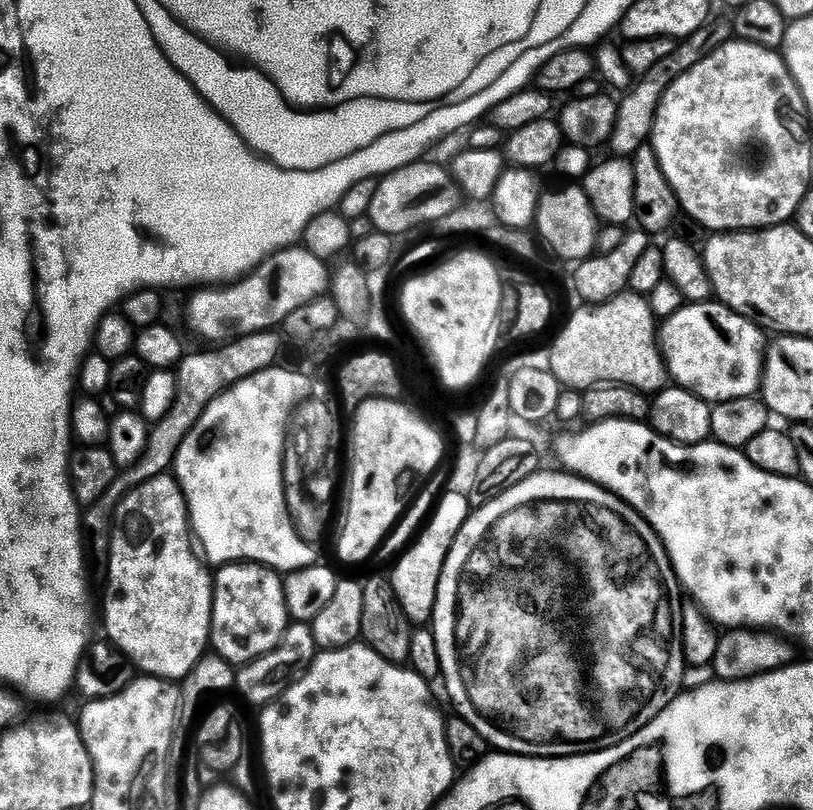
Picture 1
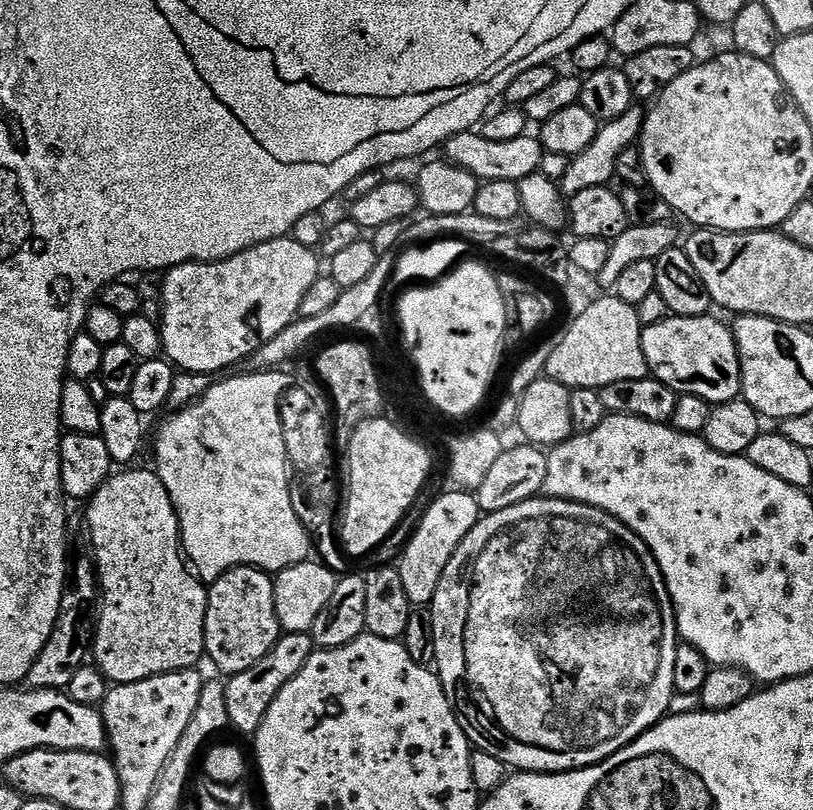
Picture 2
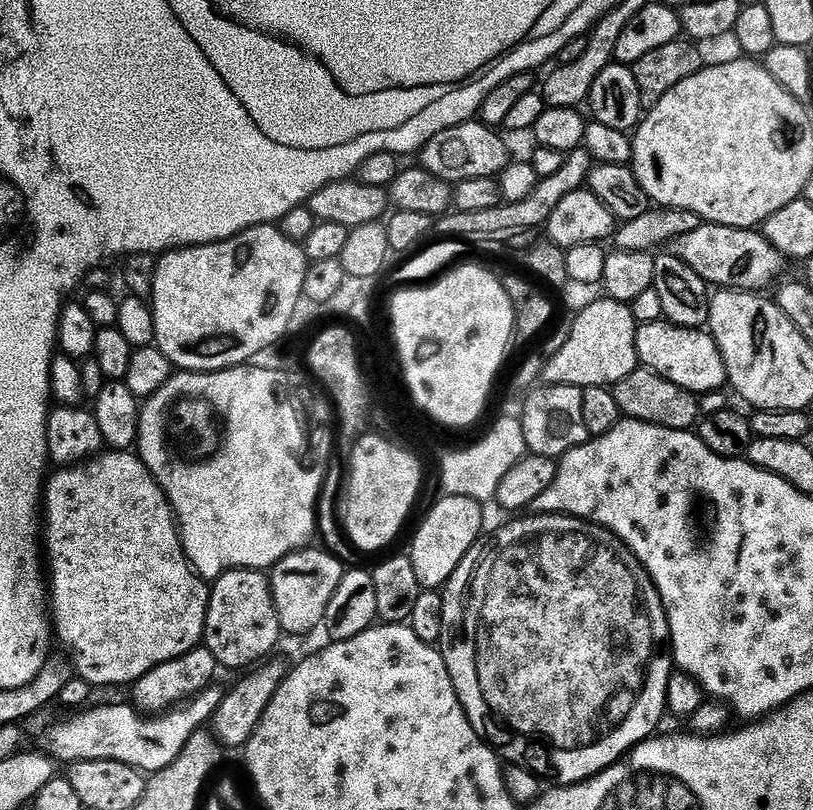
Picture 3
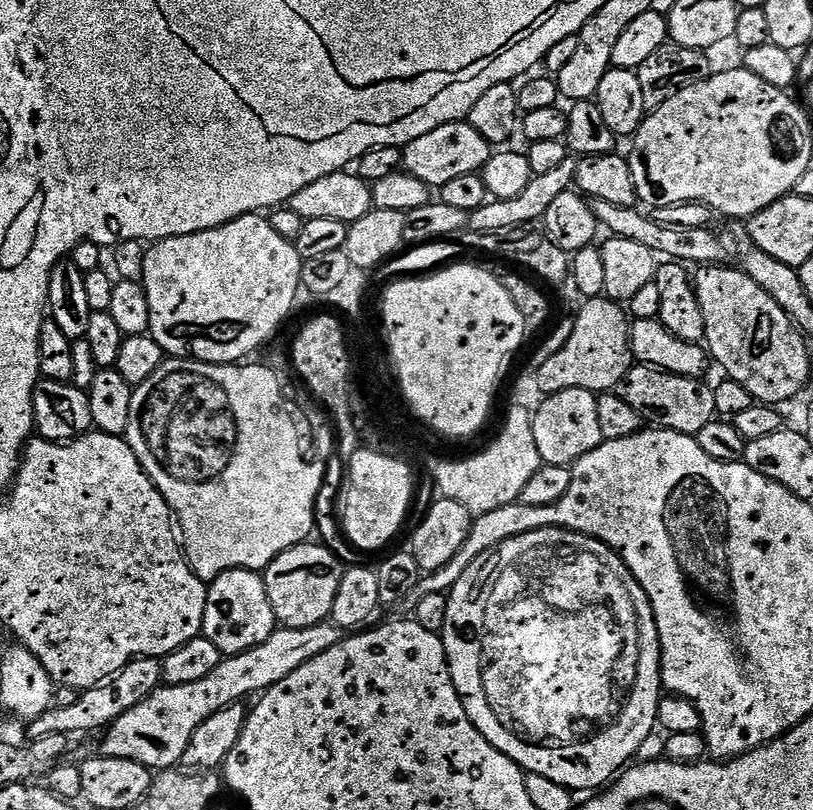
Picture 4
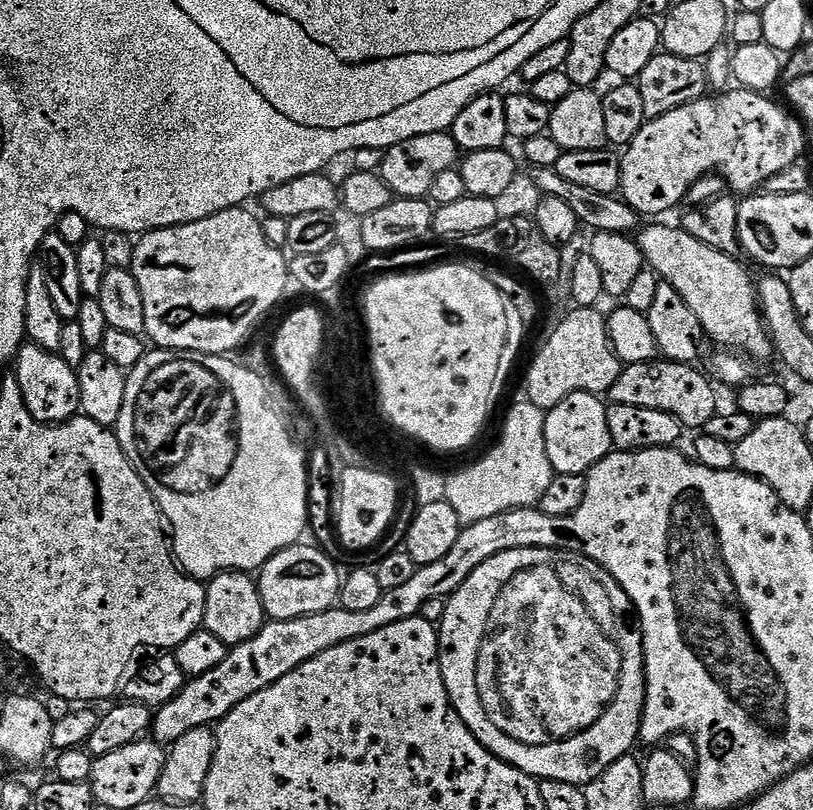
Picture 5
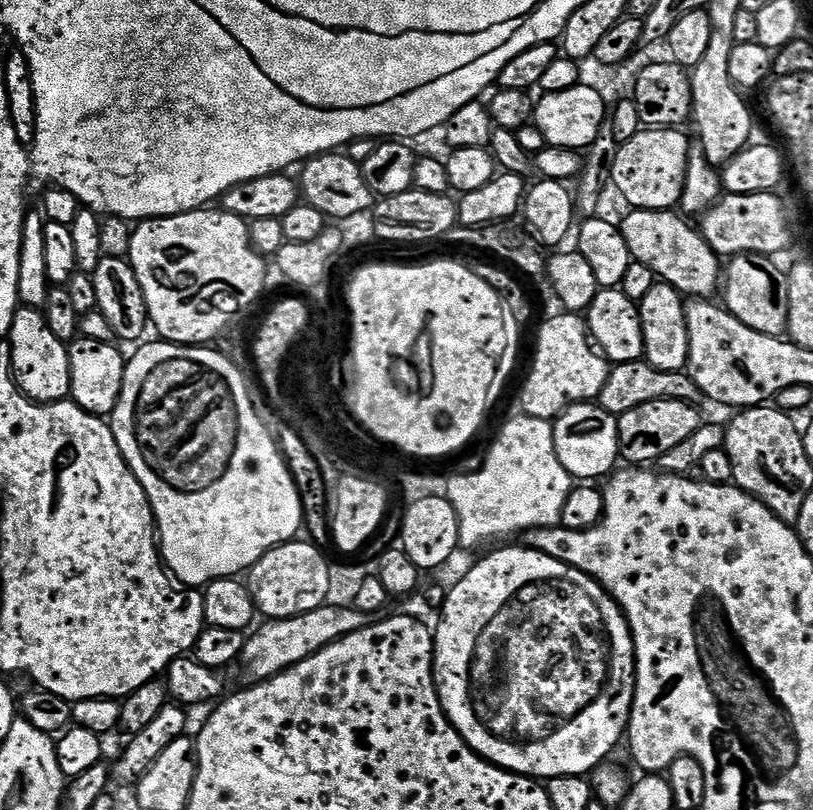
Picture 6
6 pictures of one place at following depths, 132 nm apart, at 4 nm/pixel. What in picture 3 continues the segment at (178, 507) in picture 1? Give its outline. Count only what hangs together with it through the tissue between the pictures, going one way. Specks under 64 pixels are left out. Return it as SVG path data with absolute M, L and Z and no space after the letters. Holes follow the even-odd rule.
M108 450L83 464L65 468L57 471L57 473L57 476L54 477L53 480L51 477L46 484L46 556L47 559L48 556L52 559L52 572L50 568L50 616L54 621L55 635L57 632L57 634L60 635L61 642L72 651L70 660L74 665L75 675L79 677L79 679L85 680L86 683L93 686L99 686L99 684L125 684L125 686L131 686L135 684L137 680L142 679L150 670L154 670L158 666L162 666L174 658L186 654L190 649L197 647L197 645L203 641L204 627L206 626L206 614L208 613L209 585L206 583L204 577L196 575L192 565L189 564L188 555L184 552L184 541L180 539L178 521L172 511L172 505L168 502L168 496L161 490L160 483L153 478L151 470L144 465L144 461L140 459L139 455L133 454L128 450Z

